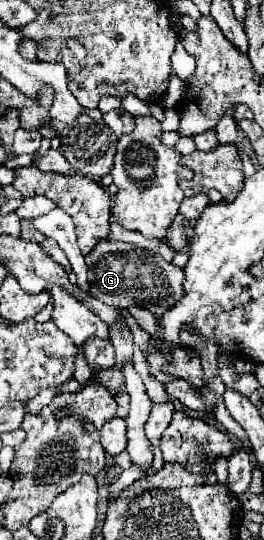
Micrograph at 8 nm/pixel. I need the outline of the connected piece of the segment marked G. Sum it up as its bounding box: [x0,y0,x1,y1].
[86,240,182,318]

